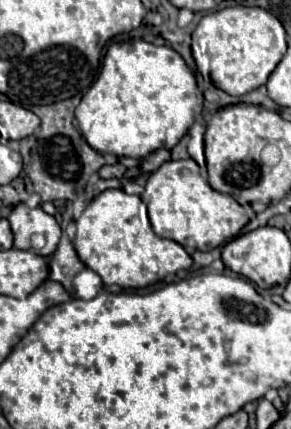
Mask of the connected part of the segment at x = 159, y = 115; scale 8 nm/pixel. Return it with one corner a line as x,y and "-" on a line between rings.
143,39
111,43
103,57
103,67
97,81
83,95
75,109
79,131
97,153
111,153
117,157
141,159
157,149
173,149
195,121
195,109
202,109
204,96
198,88
195,75
183,57
168,44
156,45

